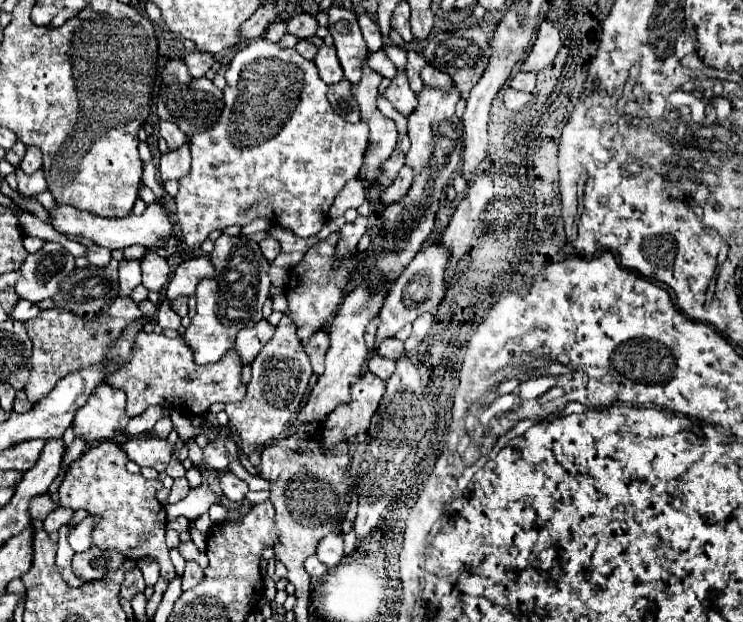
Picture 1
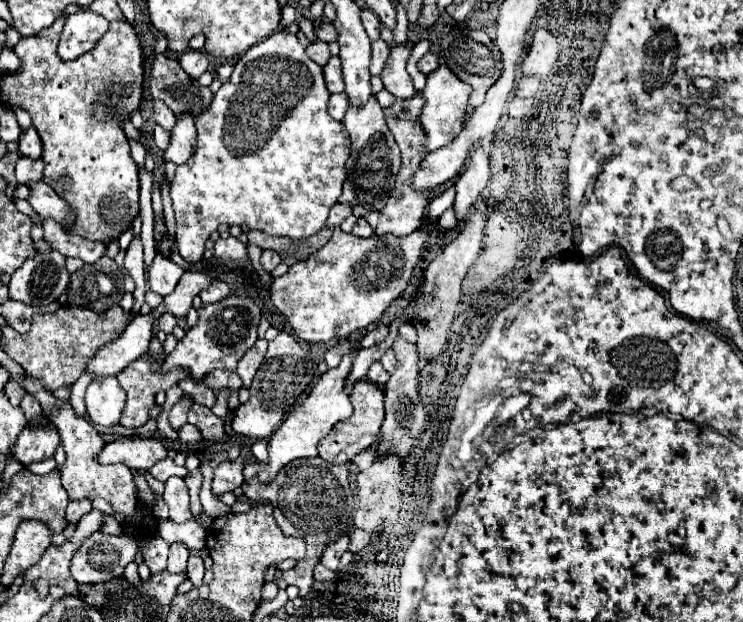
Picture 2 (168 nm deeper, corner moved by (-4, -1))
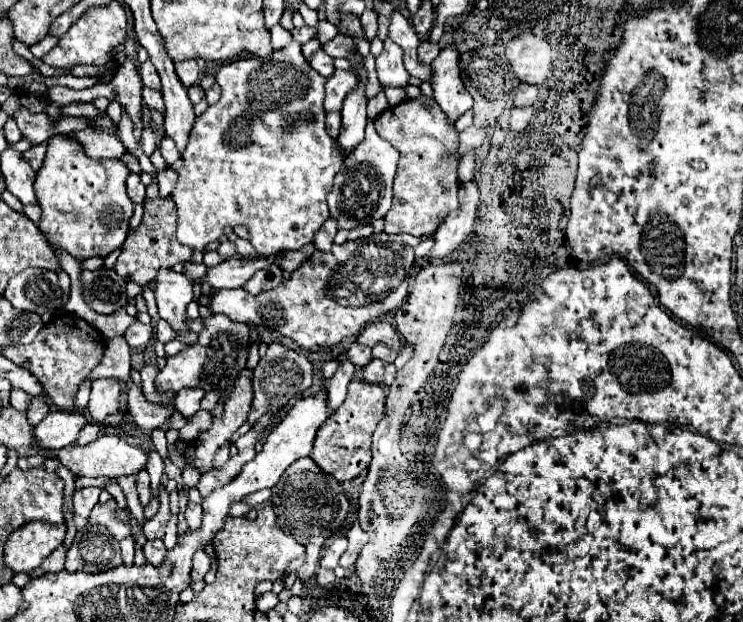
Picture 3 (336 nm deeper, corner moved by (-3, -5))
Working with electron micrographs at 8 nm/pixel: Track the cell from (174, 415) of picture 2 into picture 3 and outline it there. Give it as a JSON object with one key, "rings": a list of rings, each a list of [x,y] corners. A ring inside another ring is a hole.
{"rings":[[[183,388],[177,398],[175,398],[175,408],[185,416],[193,416],[197,410],[199,410],[199,404],[201,404],[201,398],[205,396],[203,390],[199,388]]]}

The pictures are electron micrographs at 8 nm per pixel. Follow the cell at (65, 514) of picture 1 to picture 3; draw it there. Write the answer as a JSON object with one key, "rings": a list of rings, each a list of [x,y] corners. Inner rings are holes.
{"rings":[[[93,486],[77,488],[75,494],[73,494],[73,508],[75,508],[75,514],[79,514],[79,516],[83,516],[83,518],[89,518],[89,512],[91,512],[93,506],[97,504],[101,490],[103,490],[101,486],[99,486],[99,488],[93,488]]]}

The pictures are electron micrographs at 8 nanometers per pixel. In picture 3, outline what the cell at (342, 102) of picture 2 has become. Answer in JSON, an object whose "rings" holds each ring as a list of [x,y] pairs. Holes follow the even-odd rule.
{"rings":[[[339,112],[327,114],[327,134],[331,138],[337,138],[339,136],[339,128],[341,128],[341,114]]]}

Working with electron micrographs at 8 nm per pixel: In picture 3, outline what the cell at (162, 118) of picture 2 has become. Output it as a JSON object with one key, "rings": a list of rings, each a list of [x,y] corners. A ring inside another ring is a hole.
{"rings":[[[143,88],[143,102],[153,108],[153,110],[159,110],[161,114],[165,112],[165,104],[163,104],[163,96],[161,96],[161,90],[155,90],[155,88]]]}

